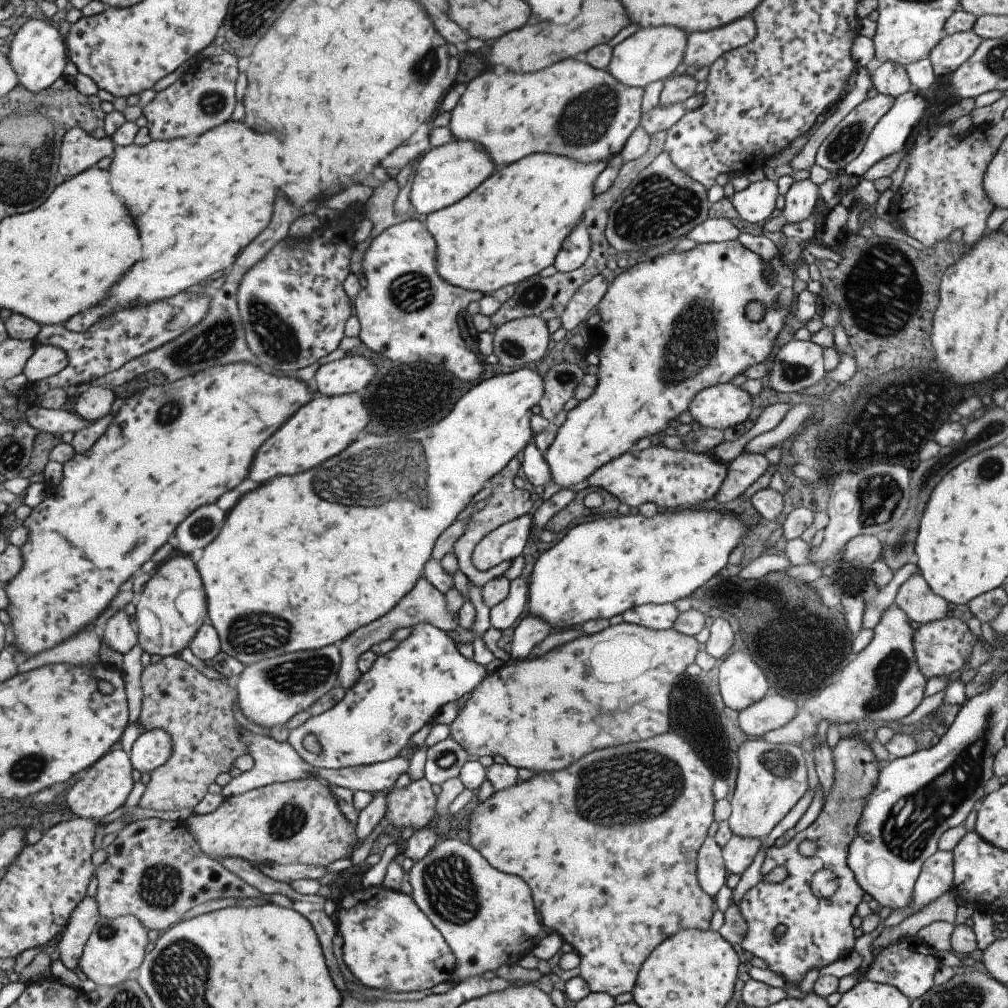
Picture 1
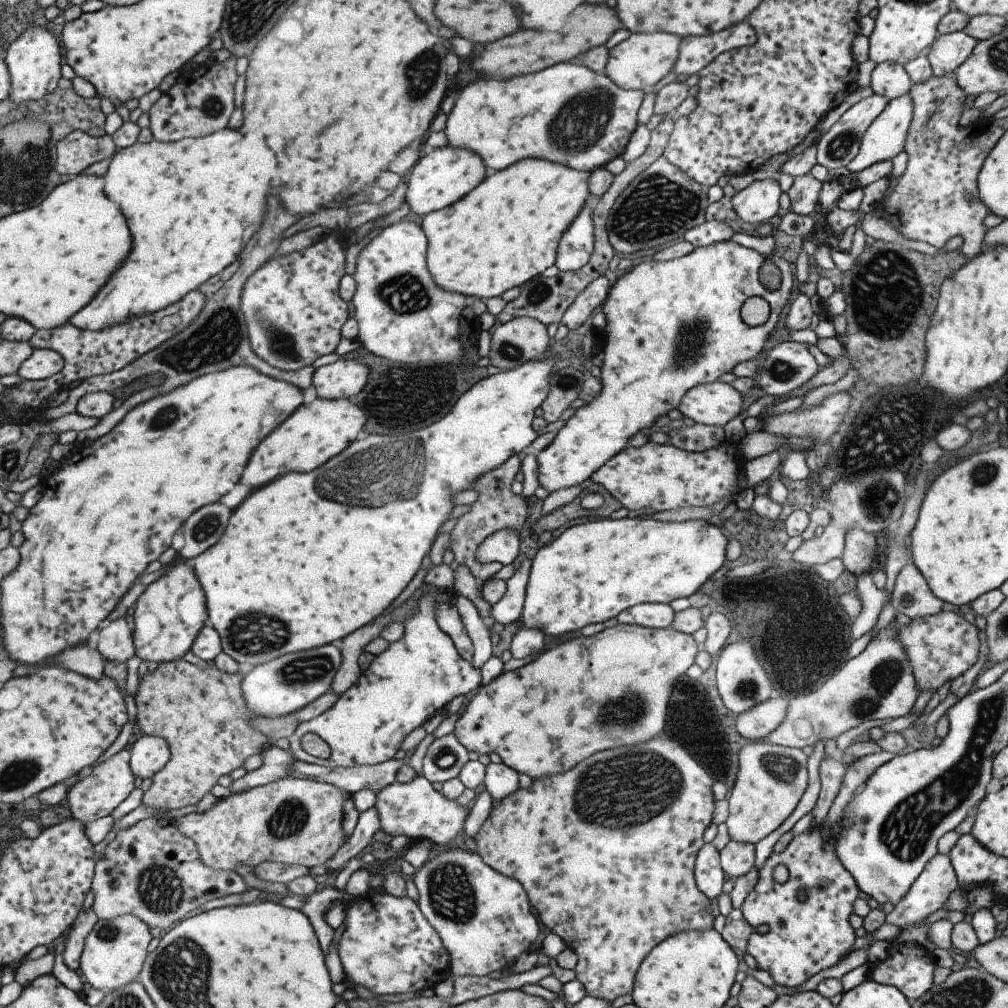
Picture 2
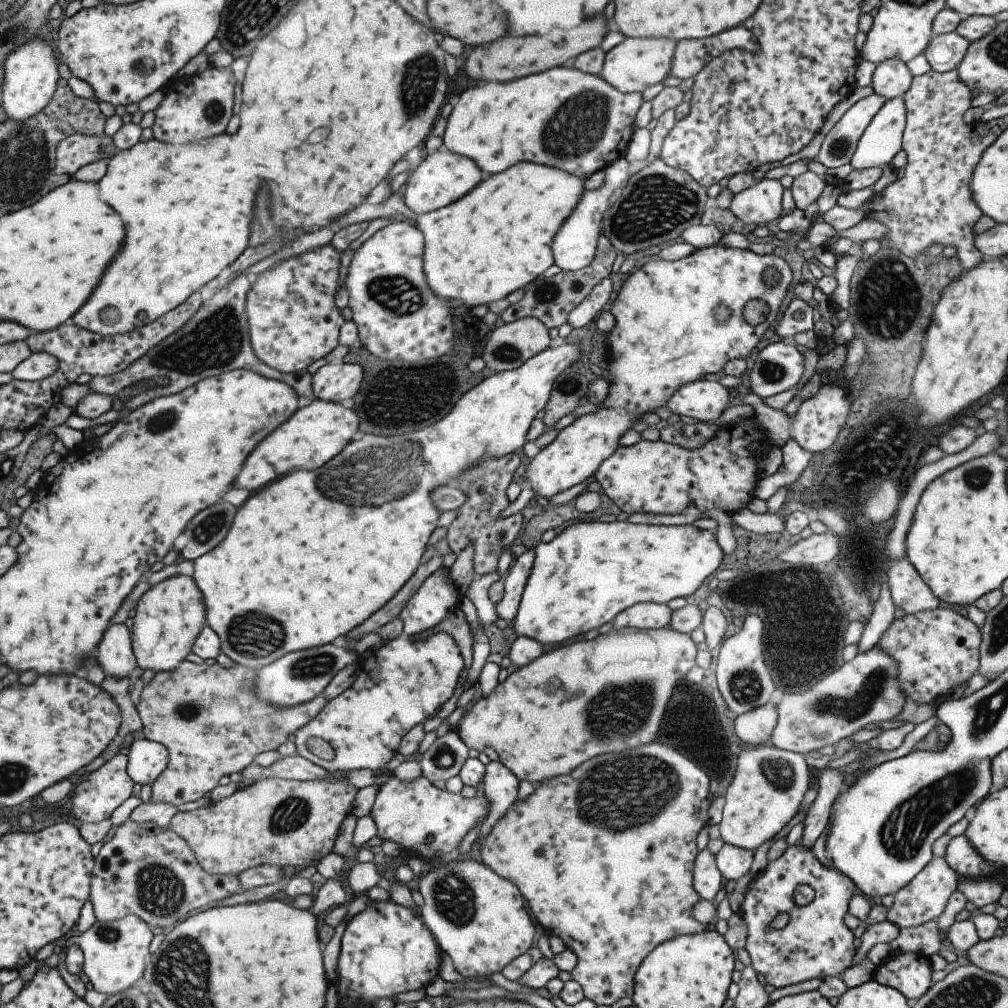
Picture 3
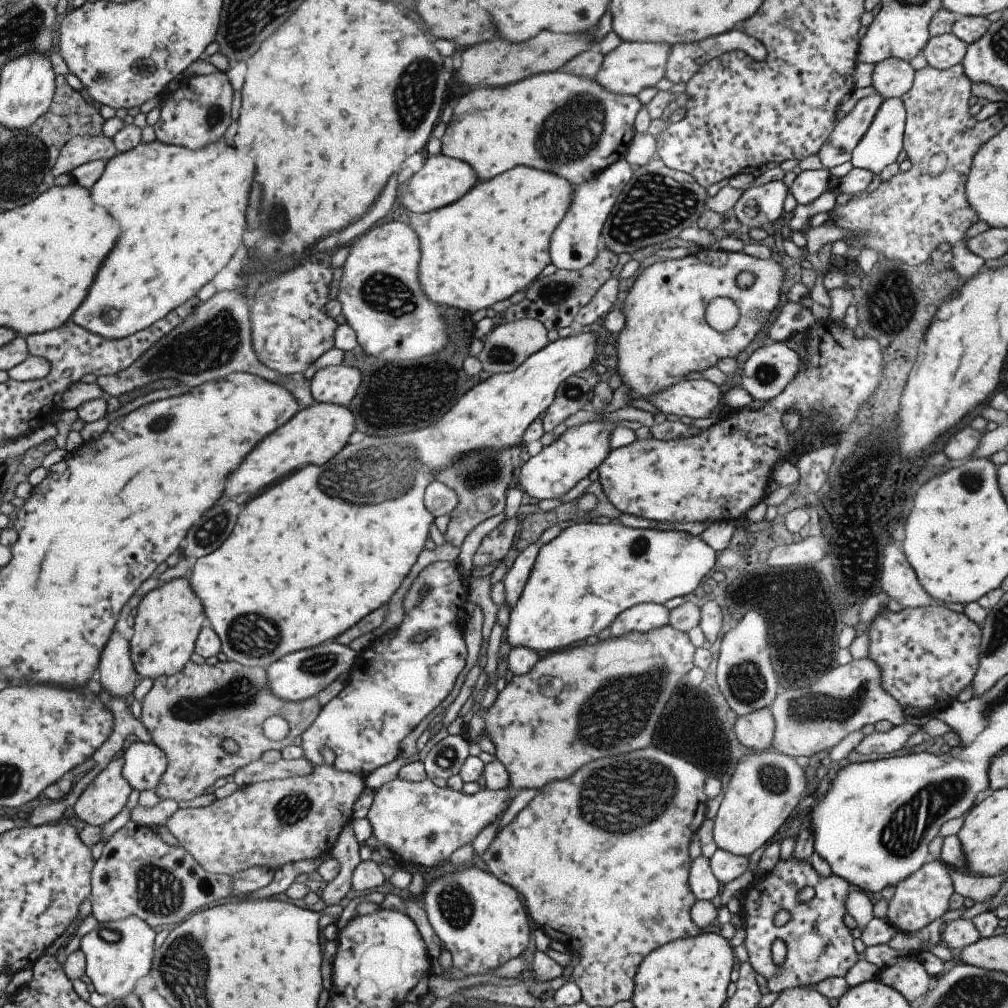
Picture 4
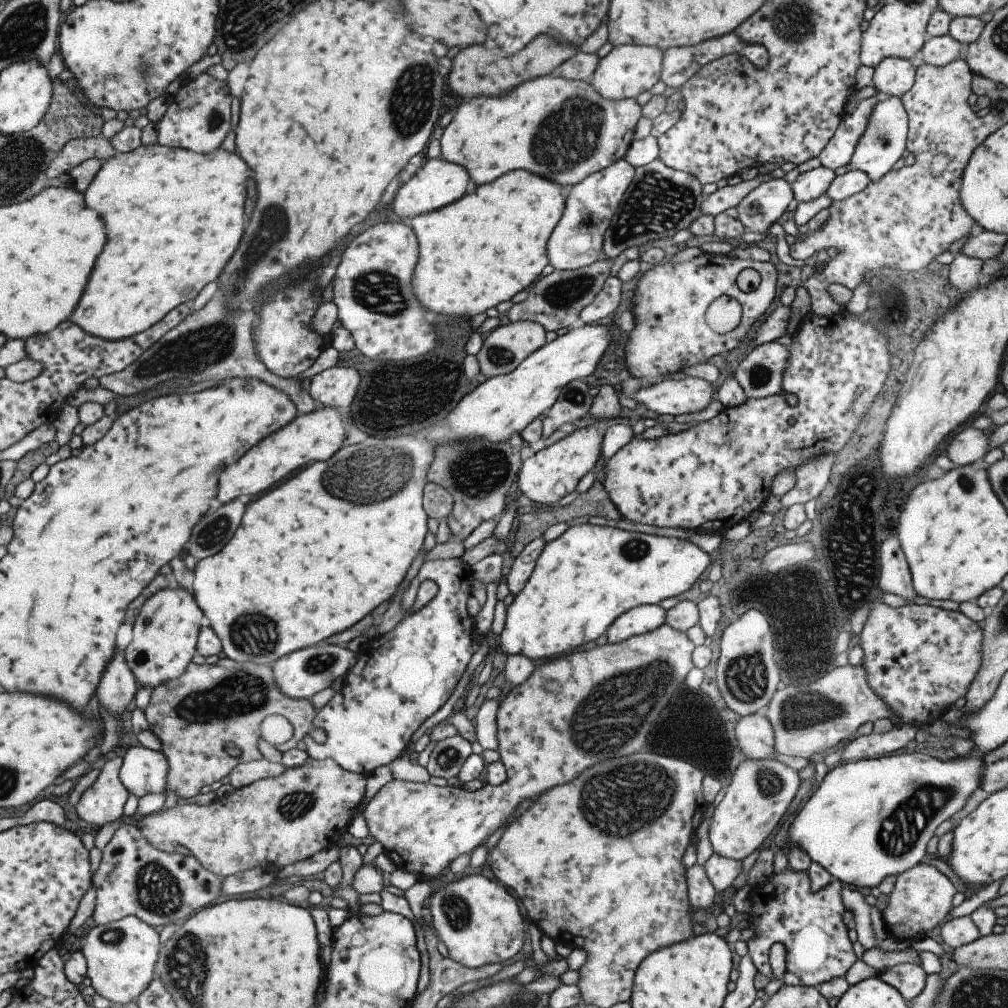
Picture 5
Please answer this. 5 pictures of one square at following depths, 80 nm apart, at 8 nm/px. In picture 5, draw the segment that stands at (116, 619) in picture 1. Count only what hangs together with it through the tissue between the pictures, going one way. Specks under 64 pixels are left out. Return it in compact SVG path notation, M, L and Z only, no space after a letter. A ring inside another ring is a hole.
M115 648L96 686L99 705L117 716L125 710L125 706L131 702L138 690L135 677L127 668L123 653Z

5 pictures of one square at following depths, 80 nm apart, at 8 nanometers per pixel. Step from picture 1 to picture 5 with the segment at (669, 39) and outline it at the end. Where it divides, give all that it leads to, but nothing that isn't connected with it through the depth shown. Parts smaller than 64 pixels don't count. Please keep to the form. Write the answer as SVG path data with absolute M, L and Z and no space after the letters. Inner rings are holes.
M651 45L614 46L606 56L598 60L589 83L603 98L609 100L635 99L638 94L649 90L660 79L662 52L660 48Z

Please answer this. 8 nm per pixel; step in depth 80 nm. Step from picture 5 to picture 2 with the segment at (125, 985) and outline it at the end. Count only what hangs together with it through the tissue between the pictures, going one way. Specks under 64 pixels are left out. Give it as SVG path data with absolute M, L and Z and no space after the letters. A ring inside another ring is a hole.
M121 915L111 920L97 919L84 938L84 947L78 960L79 970L91 987L115 990L135 981L147 956L147 944L152 939L149 928L133 915Z

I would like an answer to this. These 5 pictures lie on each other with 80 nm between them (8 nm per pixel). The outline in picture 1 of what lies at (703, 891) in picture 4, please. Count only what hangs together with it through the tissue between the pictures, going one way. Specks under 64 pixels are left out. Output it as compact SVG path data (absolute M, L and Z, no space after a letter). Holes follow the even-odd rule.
M706 837L696 854L696 879L709 896L724 885L725 869L720 846L714 837Z

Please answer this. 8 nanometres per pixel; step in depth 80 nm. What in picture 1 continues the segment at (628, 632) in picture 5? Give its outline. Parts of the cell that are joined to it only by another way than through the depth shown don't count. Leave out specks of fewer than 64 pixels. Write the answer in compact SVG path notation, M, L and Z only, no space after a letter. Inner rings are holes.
M647 603L634 606L622 612L622 620L625 623L633 623L653 629L664 631L671 629L679 612L672 603Z

